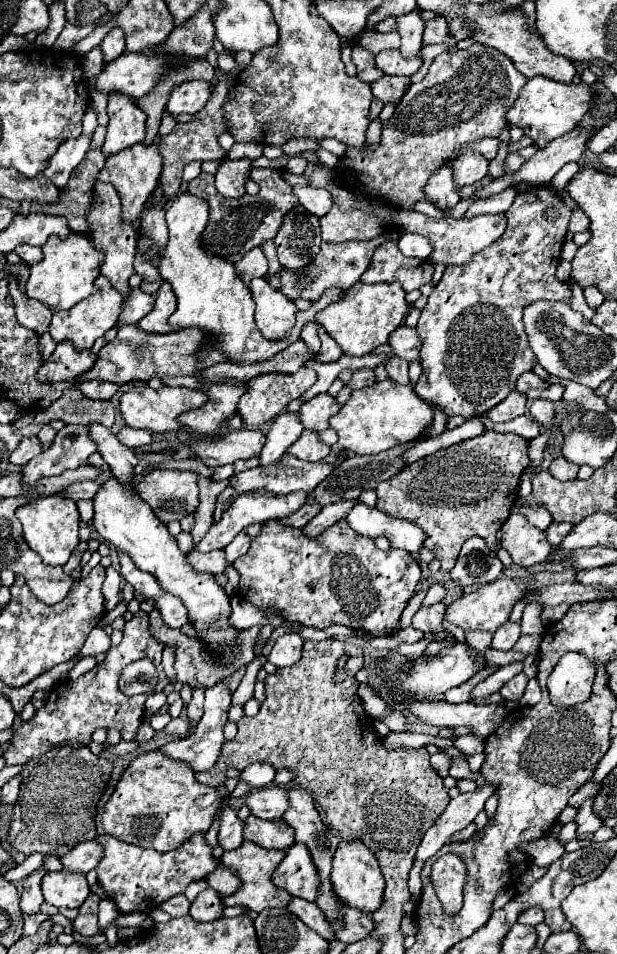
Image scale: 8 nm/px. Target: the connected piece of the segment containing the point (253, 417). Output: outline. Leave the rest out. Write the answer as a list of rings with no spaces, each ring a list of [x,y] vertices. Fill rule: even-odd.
[[[302,367],[294,375],[262,375],[262,377],[256,377],[250,381],[248,391],[238,401],[238,415],[248,425],[264,425],[264,423],[272,421],[274,417],[278,417],[278,413],[282,413],[290,401],[298,399],[314,383],[316,383],[316,371],[312,367]]]

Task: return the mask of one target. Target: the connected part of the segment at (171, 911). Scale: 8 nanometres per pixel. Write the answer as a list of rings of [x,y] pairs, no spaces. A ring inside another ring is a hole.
[[[174,895],[172,899],[166,899],[160,905],[160,911],[168,913],[170,917],[184,917],[188,915],[188,907],[190,907],[190,901],[184,895]]]

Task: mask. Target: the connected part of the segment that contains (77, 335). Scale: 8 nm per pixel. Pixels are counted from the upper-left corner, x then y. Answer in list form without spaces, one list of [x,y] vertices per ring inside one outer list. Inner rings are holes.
[[[100,275],[94,283],[96,291],[76,303],[76,307],[70,307],[68,311],[54,311],[52,323],[50,323],[50,335],[56,343],[70,341],[78,351],[90,349],[98,337],[102,337],[108,329],[112,329],[122,313],[122,295],[110,285],[108,277]]]

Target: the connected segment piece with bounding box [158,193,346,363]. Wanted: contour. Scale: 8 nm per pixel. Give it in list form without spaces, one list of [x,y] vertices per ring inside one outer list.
[[[178,193],[166,209],[166,223],[168,243],[160,253],[158,271],[162,279],[172,283],[178,297],[178,309],[172,313],[170,323],[176,327],[200,327],[208,331],[212,335],[212,343],[216,343],[216,347],[220,347],[220,351],[228,355],[228,361],[258,363],[260,359],[270,359],[278,351],[298,341],[302,327],[314,321],[318,311],[322,311],[330,303],[336,303],[346,293],[342,287],[330,287],[318,301],[312,301],[308,309],[296,313],[296,323],[288,331],[286,339],[268,341],[256,331],[252,295],[244,281],[240,281],[240,277],[236,275],[234,265],[222,257],[214,257],[202,247],[202,231],[208,225],[208,203],[190,193]]]

